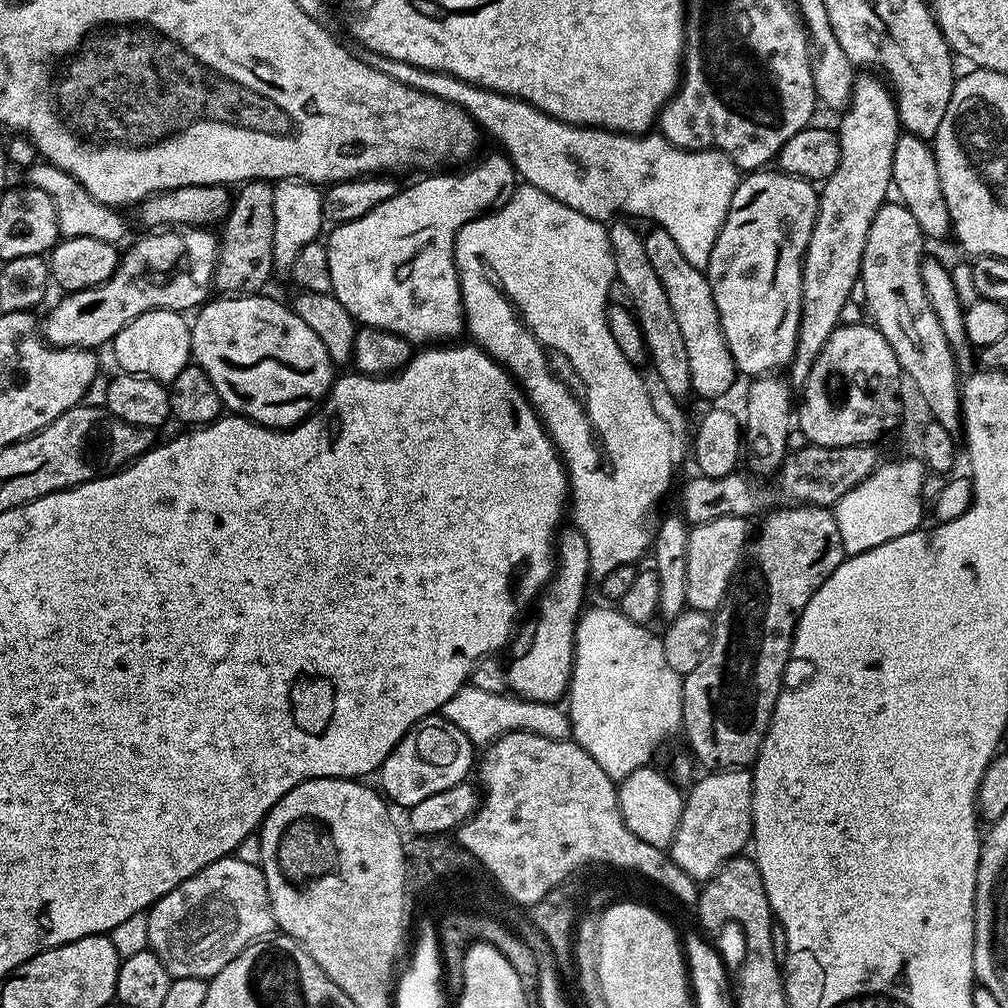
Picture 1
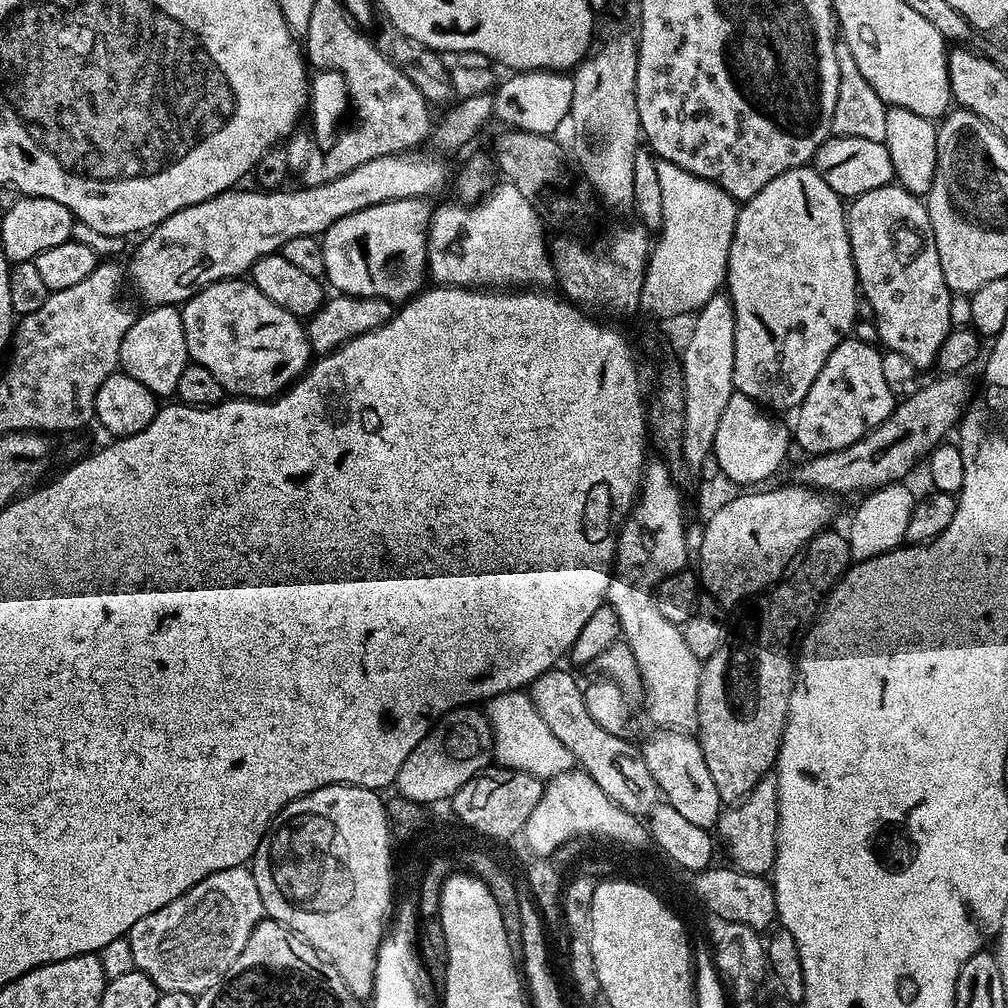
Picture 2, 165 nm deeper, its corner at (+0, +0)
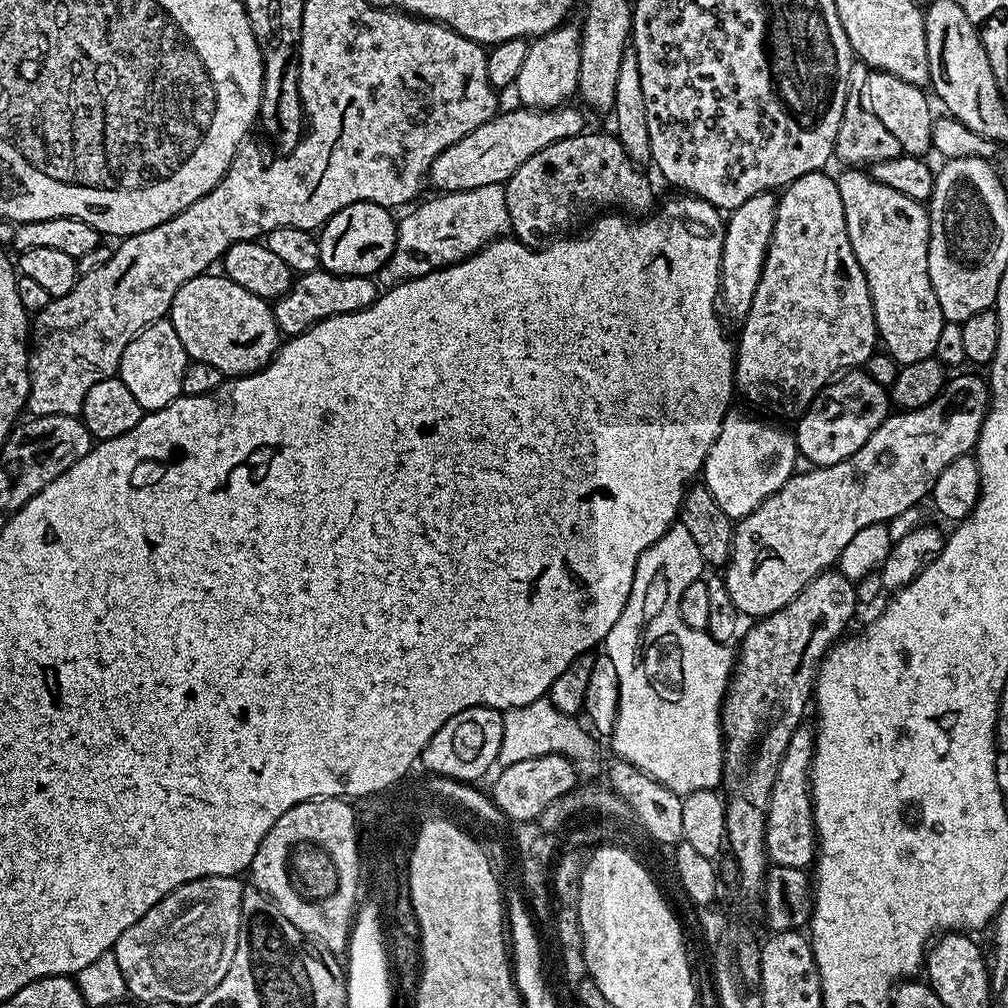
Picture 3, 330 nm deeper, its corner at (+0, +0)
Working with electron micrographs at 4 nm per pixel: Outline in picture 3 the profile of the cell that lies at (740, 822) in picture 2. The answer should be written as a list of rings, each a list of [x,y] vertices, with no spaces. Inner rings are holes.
[[[801,726],[790,738],[786,754],[782,754],[780,769],[770,794],[770,806],[766,814],[766,854],[769,861],[778,867],[807,869],[815,861],[816,823],[812,817],[812,754],[816,750],[813,729]]]

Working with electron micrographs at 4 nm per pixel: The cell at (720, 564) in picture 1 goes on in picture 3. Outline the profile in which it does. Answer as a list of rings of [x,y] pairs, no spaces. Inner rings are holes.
[[[983,375],[981,376],[956,376],[947,381],[944,389],[938,394],[938,398],[934,398],[934,402],[930,402],[926,406],[922,406],[918,410],[901,411],[896,410],[886,417],[882,422],[882,426],[878,426],[878,430],[874,434],[870,434],[870,438],[865,444],[858,449],[850,458],[846,458],[842,462],[838,462],[834,466],[826,466],[825,468],[813,467],[812,472],[797,471],[790,479],[787,480],[781,488],[774,494],[770,494],[770,498],[766,498],[762,502],[762,506],[758,506],[758,510],[754,510],[750,514],[746,514],[741,520],[735,521],[733,530],[732,549],[730,550],[729,560],[723,569],[724,585],[726,590],[730,590],[730,599],[734,601],[734,606],[739,610],[741,617],[759,618],[761,616],[769,616],[778,610],[782,610],[782,606],[786,606],[791,602],[798,593],[801,592],[818,574],[829,571],[839,561],[842,550],[853,540],[854,534],[858,530],[863,530],[871,523],[888,524],[898,514],[902,514],[904,510],[910,510],[917,507],[922,498],[927,499],[931,495],[934,482],[937,481],[938,474],[950,465],[950,462],[962,455],[969,455],[975,449],[978,442],[978,434],[982,430],[982,422],[984,415],[988,412],[988,386]]]

